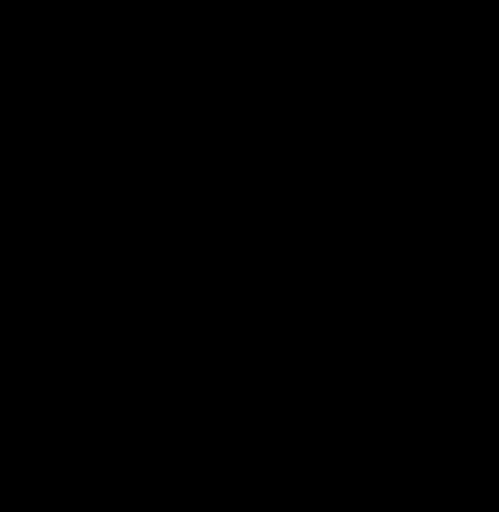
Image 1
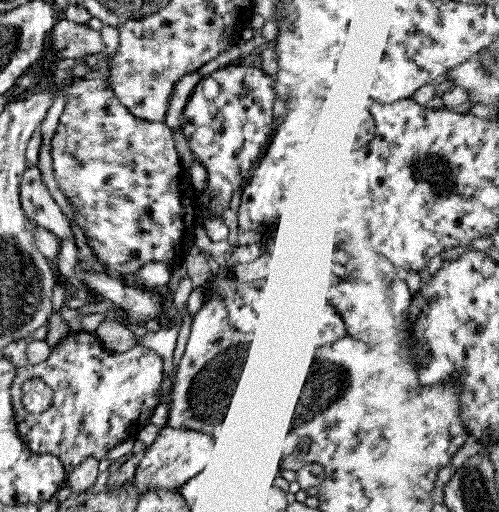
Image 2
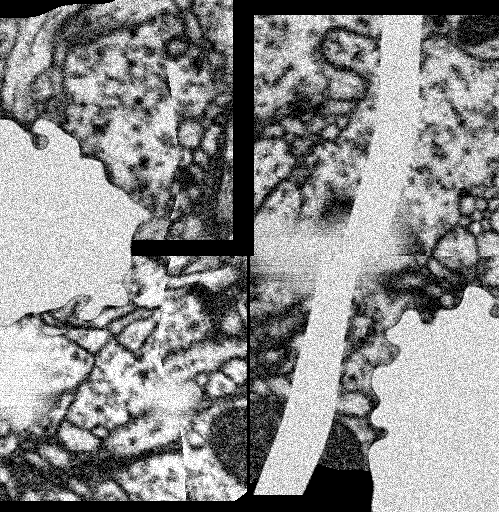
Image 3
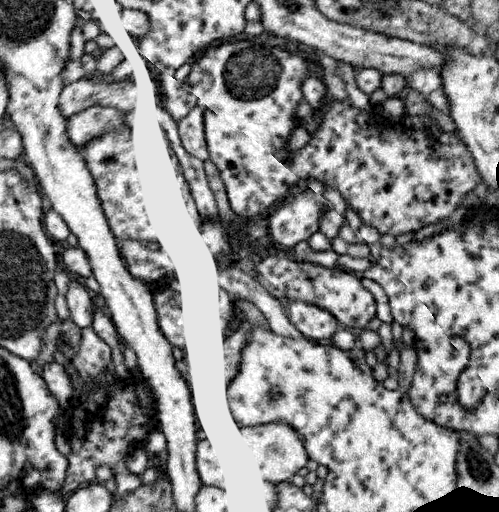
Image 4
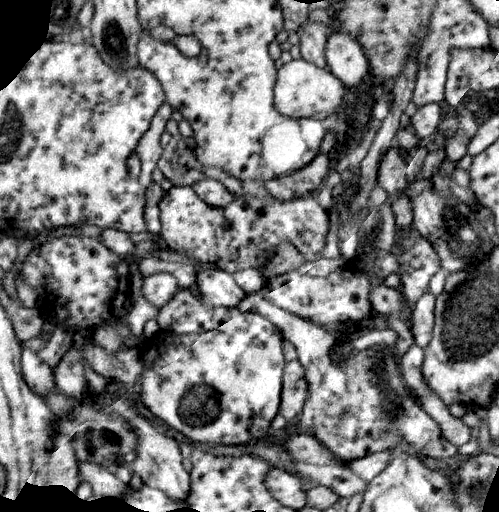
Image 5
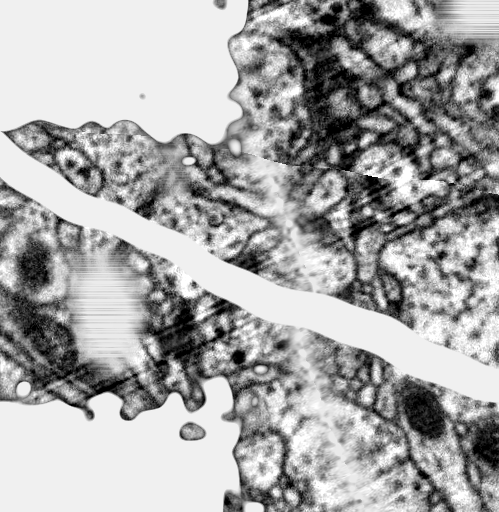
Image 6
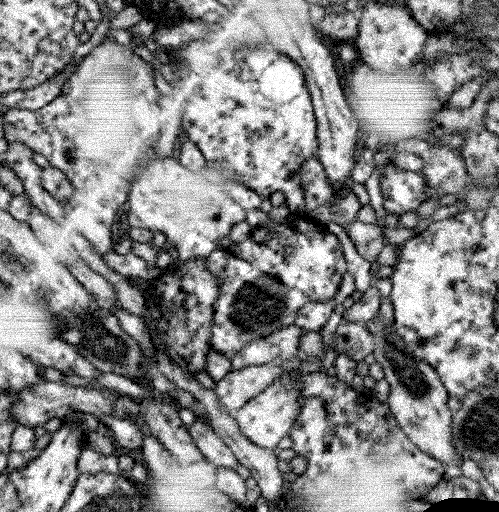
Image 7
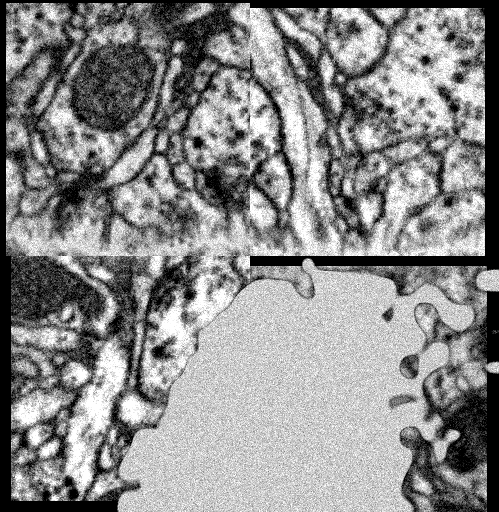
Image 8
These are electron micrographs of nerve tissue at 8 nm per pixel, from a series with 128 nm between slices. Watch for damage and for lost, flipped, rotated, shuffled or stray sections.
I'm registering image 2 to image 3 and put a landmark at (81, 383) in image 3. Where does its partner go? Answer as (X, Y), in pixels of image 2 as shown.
(120, 104)

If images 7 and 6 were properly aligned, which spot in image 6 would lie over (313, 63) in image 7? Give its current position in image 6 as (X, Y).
(297, 47)

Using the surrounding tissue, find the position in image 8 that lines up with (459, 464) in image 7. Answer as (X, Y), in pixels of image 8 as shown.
(450, 481)

